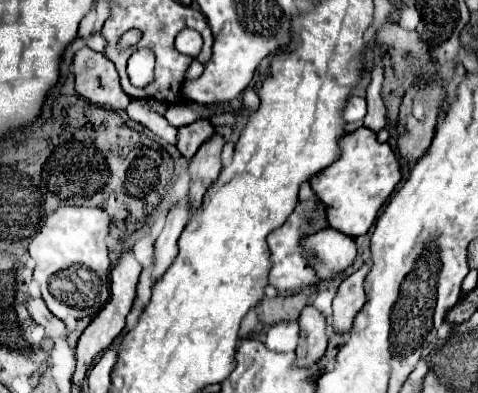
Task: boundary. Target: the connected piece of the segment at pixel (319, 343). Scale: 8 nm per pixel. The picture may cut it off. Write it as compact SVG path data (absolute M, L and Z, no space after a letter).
M305 306L299 316L299 342L297 342L297 360L299 368L313 368L327 350L327 324L319 310Z

